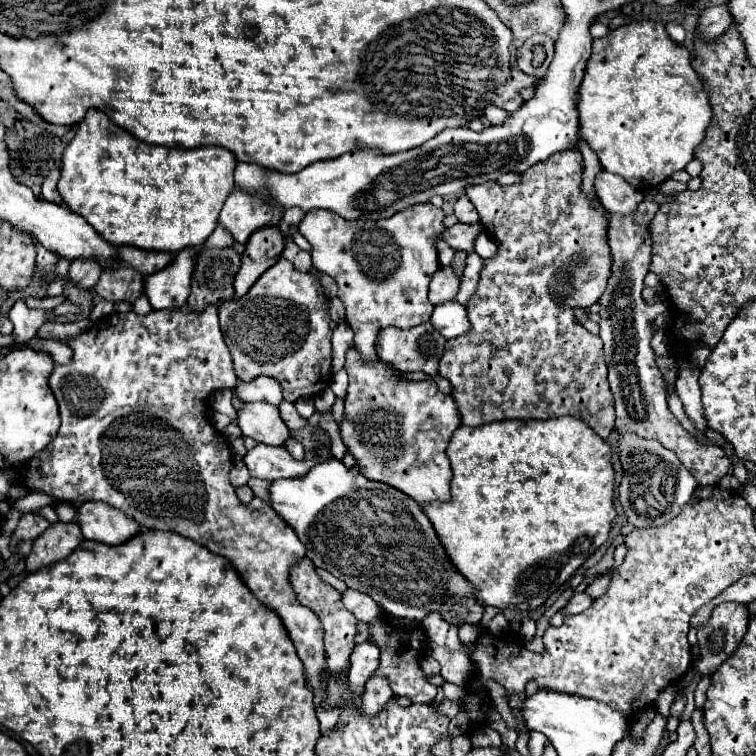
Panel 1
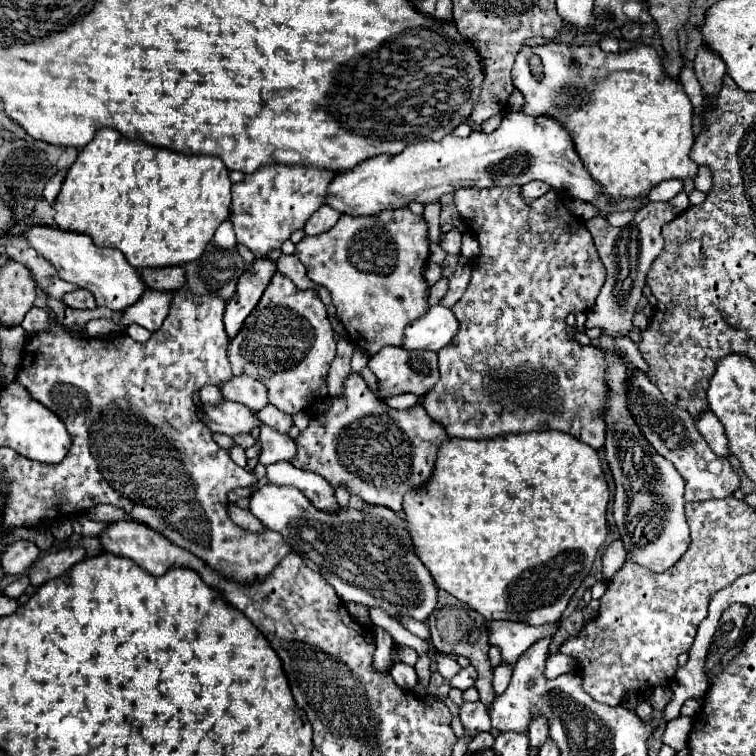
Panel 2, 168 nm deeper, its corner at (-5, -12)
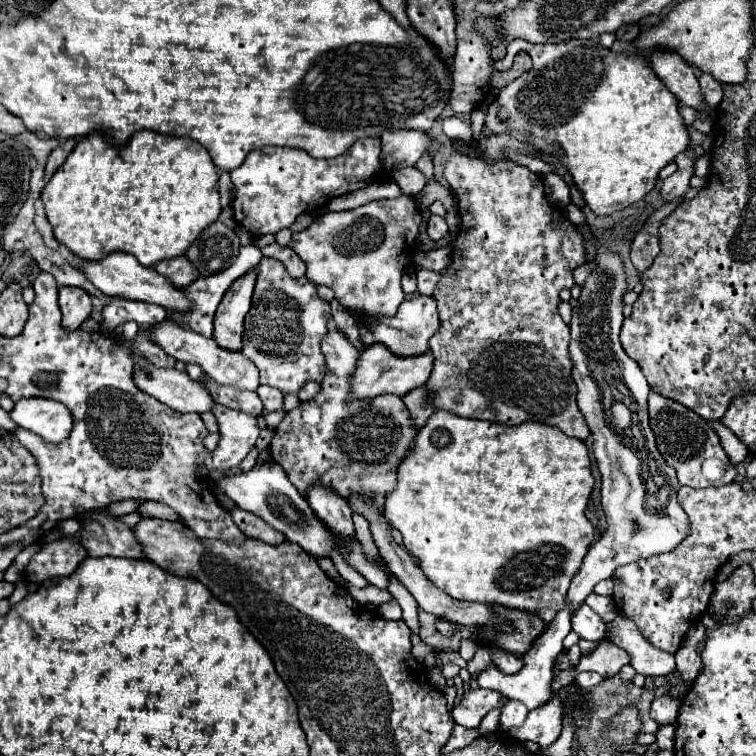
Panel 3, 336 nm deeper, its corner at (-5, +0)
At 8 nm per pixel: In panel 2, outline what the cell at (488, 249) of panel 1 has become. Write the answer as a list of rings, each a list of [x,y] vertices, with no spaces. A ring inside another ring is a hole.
[[[464,234],[464,238],[462,238],[462,254],[468,256],[470,260],[478,258],[480,246],[478,246],[478,240],[472,234]]]

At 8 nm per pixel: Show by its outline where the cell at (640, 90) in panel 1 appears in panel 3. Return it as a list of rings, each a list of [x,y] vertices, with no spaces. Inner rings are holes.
[[[514,40],[508,44],[506,56],[494,60],[494,70],[508,70],[518,52],[530,54],[532,68],[498,92],[488,108],[486,128],[494,134],[508,132],[538,150],[554,150],[552,144],[558,144],[562,164],[572,174],[586,206],[594,214],[606,216],[640,202],[656,186],[658,172],[674,162],[678,152],[688,146],[690,136],[678,112],[676,96],[658,80],[642,56],[614,54],[596,40],[568,40],[558,44],[526,44]]]

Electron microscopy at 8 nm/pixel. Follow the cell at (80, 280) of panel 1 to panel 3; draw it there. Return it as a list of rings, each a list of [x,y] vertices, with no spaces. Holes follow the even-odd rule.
[[[62,286],[58,304],[62,310],[62,328],[66,332],[72,332],[80,328],[80,324],[90,316],[92,312],[92,298],[82,288]]]

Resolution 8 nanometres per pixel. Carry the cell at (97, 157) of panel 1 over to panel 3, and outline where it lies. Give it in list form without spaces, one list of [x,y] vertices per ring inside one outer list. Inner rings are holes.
[[[98,132],[86,136],[54,172],[40,196],[54,238],[74,256],[88,262],[102,260],[112,252],[132,254],[142,266],[154,266],[160,260],[182,256],[196,236],[216,222],[220,214],[220,176],[210,154],[204,150],[190,138],[172,138],[158,132],[138,132],[126,148],[110,148]]]

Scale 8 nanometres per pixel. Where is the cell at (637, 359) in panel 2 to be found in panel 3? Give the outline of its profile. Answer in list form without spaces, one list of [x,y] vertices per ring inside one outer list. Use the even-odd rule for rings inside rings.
[[[593,260],[578,266],[573,273],[575,282],[582,287],[588,274],[590,274],[594,268],[596,268],[596,263]]]

